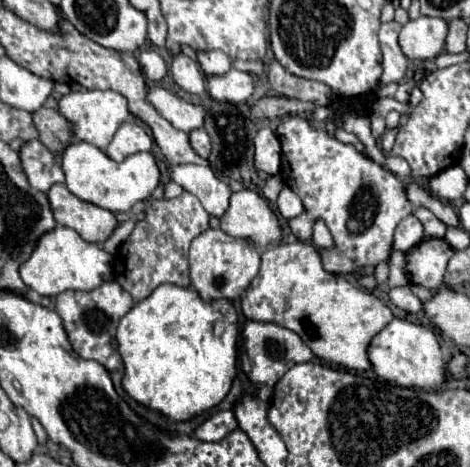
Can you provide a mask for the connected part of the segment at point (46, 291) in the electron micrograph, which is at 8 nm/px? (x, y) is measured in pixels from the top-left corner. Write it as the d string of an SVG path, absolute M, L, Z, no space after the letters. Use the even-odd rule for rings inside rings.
M57 225L39 239L31 259L21 265L21 279L29 289L45 297L55 297L69 289L93 291L113 279L113 255L95 243L83 241L73 229Z

